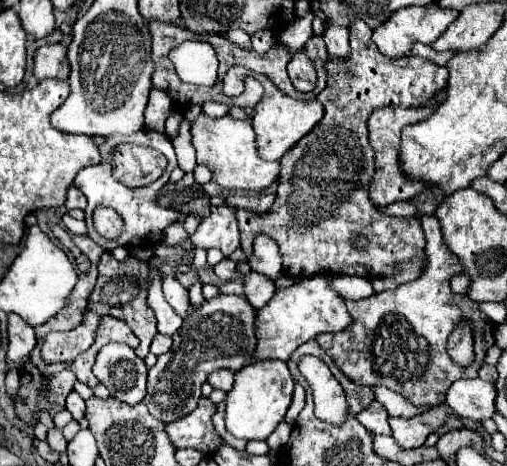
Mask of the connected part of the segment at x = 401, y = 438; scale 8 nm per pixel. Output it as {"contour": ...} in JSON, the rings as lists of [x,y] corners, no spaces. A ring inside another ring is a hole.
{"contour":[[[447,404],[435,406],[433,410],[413,416],[413,418],[389,418],[393,438],[401,448],[419,448],[425,444],[431,432],[447,420]]]}

